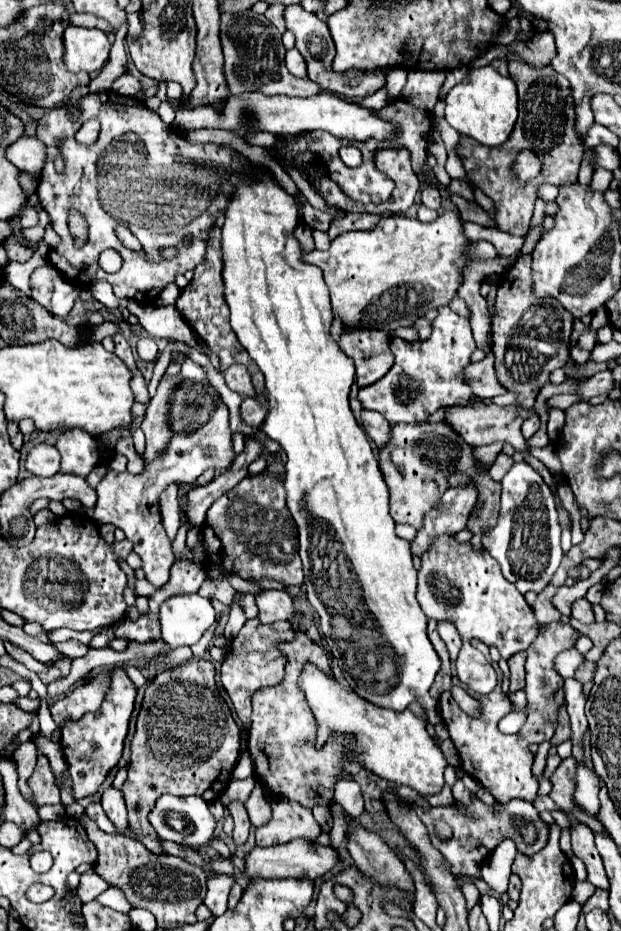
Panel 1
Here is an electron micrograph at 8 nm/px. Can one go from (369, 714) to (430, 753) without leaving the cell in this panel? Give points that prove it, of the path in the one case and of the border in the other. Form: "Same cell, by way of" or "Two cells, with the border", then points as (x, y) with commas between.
Same cell, by way of (405, 737)

